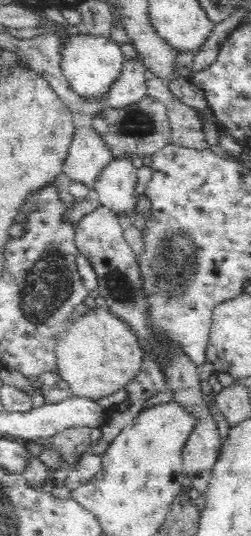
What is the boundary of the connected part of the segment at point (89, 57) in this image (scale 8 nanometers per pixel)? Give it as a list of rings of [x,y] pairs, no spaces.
[[[78,34],[72,36],[71,42],[61,48],[61,66],[70,90],[82,100],[98,100],[106,104],[107,95],[122,75],[126,61],[120,46],[101,37]]]

